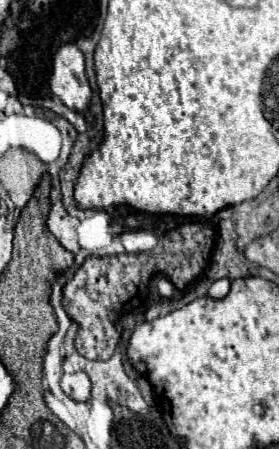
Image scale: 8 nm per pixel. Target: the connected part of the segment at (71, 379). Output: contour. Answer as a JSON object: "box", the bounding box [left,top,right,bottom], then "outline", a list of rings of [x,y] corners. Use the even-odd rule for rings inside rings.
{"box":[61,372,91,402],"outline":[[[85,372],[63,374],[61,388],[75,402],[87,402],[87,400],[91,400],[91,380],[87,378]]]}

